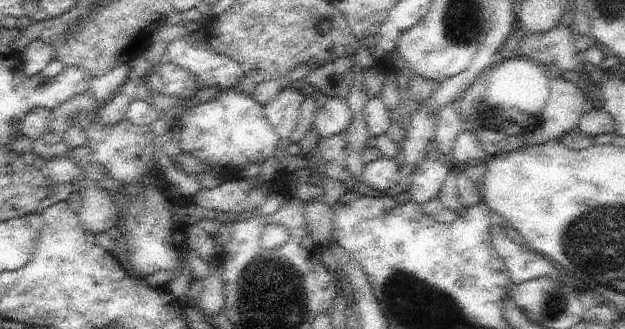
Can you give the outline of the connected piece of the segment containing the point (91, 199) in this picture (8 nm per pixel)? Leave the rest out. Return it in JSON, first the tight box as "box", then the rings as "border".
{"box":[80,181,119,235],"border":[[[88,181],[81,192],[80,218],[87,230],[95,235],[116,226],[119,208],[111,198],[112,193],[101,187],[97,181]]]}

